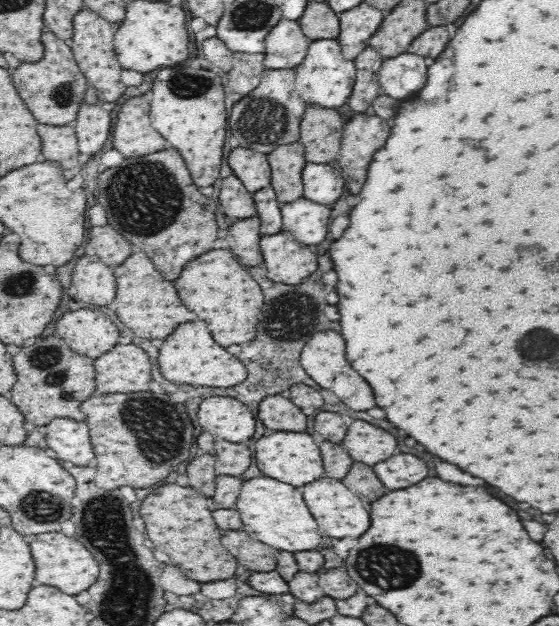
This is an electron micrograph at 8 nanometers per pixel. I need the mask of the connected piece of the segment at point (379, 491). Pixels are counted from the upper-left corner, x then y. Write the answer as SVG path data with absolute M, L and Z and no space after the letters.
M354 463L350 473L342 479L342 483L350 491L354 491L358 495L364 495L364 501L374 501L374 499L388 493L388 489L384 489L384 485L374 475L374 471L364 463Z

